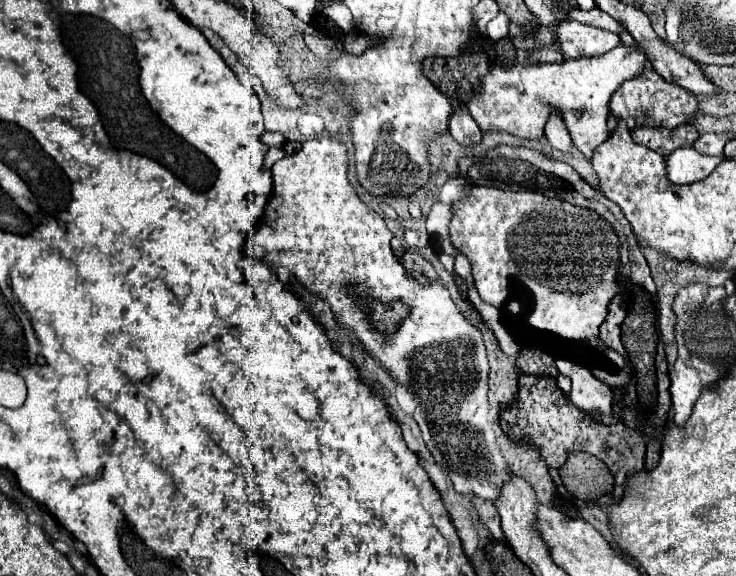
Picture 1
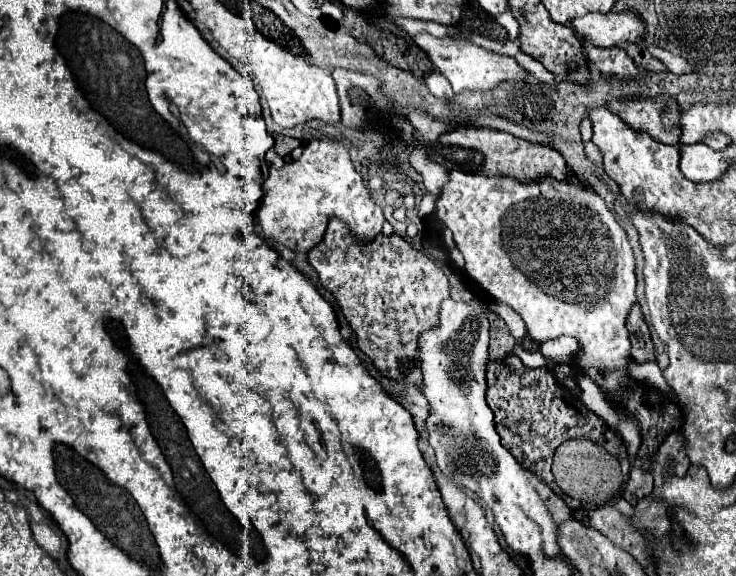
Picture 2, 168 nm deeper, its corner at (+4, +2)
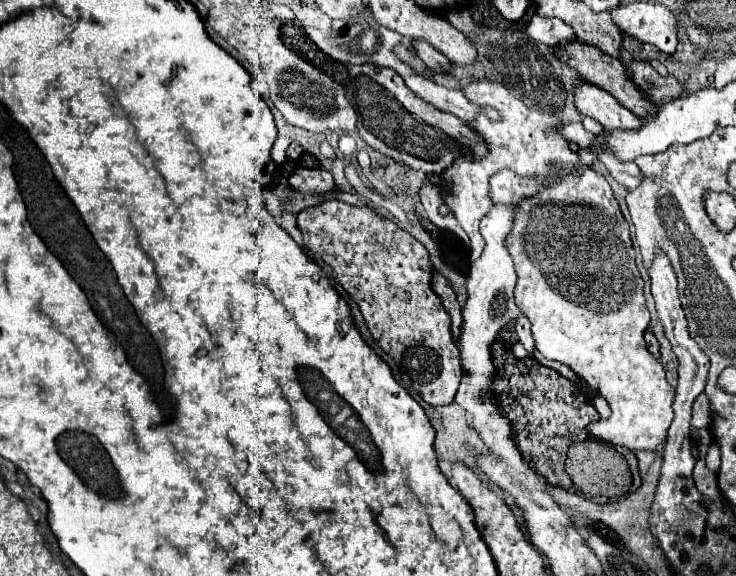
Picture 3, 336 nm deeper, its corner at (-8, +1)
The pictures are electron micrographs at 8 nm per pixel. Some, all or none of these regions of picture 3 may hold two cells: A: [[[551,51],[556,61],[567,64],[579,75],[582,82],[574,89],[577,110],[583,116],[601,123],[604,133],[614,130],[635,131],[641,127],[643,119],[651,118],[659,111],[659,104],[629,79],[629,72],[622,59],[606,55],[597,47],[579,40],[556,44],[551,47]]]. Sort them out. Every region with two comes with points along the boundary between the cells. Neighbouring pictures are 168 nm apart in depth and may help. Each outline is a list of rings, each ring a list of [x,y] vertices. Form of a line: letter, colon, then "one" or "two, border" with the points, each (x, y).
A: two, border (582, 81), (584, 80), (604, 88), (623, 106), (631, 110), (642, 120)

